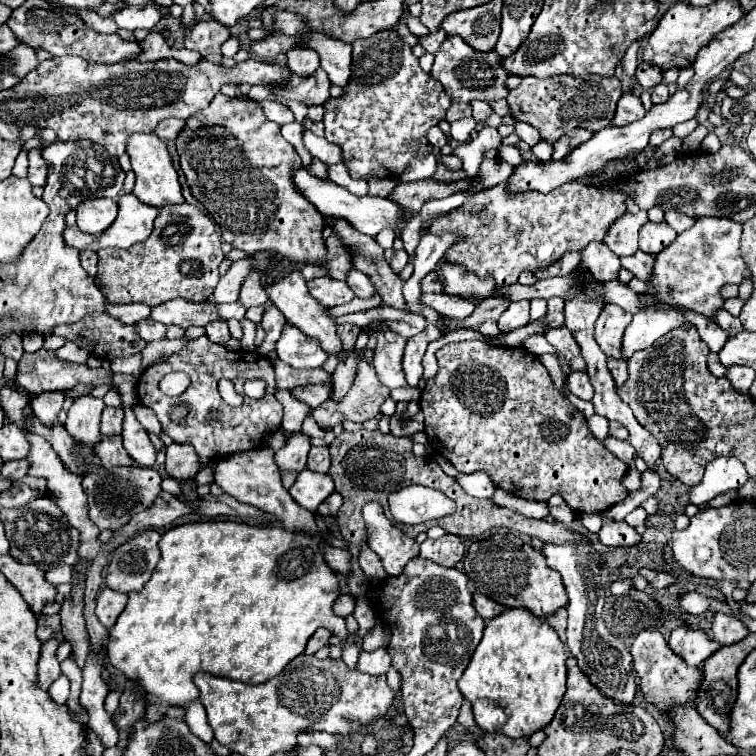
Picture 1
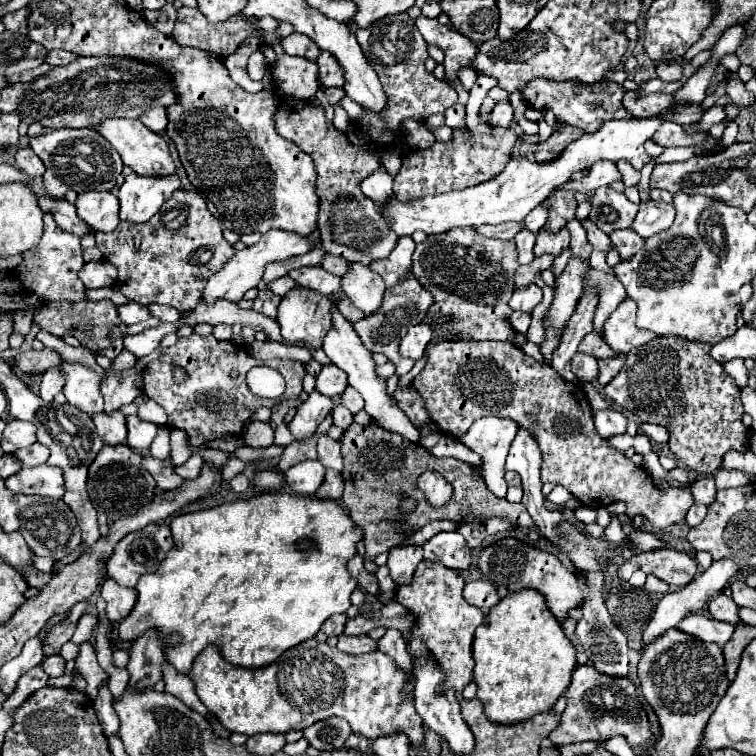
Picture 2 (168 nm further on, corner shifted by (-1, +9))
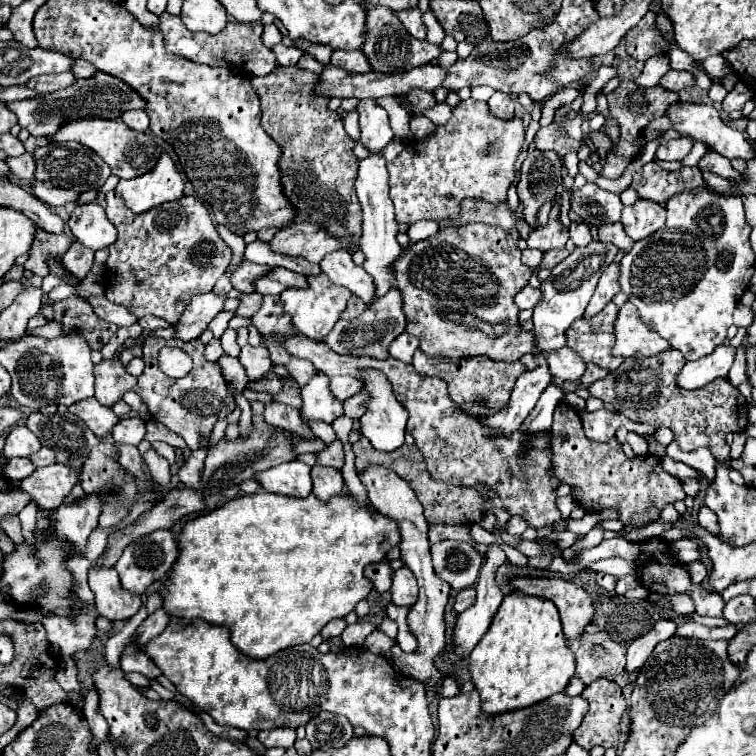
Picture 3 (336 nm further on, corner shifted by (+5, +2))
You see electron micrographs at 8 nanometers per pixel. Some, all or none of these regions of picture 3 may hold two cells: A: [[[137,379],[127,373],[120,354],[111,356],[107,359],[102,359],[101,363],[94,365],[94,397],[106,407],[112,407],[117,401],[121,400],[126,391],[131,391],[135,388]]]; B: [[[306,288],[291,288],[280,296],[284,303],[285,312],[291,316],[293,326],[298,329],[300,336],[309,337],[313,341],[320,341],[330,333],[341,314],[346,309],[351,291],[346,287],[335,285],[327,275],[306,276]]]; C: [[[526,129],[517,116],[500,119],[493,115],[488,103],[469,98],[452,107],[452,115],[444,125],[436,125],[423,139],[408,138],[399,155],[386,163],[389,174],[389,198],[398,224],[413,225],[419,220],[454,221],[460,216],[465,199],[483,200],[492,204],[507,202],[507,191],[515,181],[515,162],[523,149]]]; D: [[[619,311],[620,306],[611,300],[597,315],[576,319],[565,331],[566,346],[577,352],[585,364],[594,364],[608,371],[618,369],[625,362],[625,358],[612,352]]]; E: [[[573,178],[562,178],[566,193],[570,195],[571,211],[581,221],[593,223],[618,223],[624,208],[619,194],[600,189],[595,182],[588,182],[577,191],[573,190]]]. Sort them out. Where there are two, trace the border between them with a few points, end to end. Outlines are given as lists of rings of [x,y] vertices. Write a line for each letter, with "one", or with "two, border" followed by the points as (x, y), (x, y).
A: one
B: one
C: one
D: one
E: one

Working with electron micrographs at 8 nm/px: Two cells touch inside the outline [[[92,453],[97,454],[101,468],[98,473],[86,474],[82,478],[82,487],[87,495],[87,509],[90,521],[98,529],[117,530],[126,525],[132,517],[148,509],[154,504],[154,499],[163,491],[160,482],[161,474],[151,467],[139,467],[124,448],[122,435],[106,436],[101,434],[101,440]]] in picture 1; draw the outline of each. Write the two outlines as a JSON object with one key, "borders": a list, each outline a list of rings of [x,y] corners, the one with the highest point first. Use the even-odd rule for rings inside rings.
{"borders":[[[[101,434],[101,440],[98,440],[97,446],[91,451],[97,454],[97,460],[101,467],[106,469],[135,464],[124,448],[122,435],[106,436]]],[[[137,464],[110,469],[101,467],[98,473],[86,474],[81,485],[87,495],[90,521],[101,530],[122,528],[132,517],[154,504],[158,493],[163,491],[160,488],[160,482],[163,480],[160,476],[155,468],[139,467]]]]}

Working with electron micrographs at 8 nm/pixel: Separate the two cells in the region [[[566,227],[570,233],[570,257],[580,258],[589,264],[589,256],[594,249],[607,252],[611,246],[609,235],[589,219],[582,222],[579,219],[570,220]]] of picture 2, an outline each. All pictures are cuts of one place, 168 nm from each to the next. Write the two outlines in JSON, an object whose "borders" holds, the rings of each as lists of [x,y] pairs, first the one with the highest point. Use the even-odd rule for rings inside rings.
{"borders":[[[[579,219],[570,220],[567,224],[567,230],[570,233],[570,257],[580,258],[589,264],[589,256],[593,252],[592,244],[587,240],[585,227]]],[[[589,219],[582,221],[582,226],[585,227],[587,240],[592,244],[593,249],[601,252],[609,250],[609,246],[612,243],[609,235],[605,234],[599,227],[596,227],[595,223],[592,223]]]]}

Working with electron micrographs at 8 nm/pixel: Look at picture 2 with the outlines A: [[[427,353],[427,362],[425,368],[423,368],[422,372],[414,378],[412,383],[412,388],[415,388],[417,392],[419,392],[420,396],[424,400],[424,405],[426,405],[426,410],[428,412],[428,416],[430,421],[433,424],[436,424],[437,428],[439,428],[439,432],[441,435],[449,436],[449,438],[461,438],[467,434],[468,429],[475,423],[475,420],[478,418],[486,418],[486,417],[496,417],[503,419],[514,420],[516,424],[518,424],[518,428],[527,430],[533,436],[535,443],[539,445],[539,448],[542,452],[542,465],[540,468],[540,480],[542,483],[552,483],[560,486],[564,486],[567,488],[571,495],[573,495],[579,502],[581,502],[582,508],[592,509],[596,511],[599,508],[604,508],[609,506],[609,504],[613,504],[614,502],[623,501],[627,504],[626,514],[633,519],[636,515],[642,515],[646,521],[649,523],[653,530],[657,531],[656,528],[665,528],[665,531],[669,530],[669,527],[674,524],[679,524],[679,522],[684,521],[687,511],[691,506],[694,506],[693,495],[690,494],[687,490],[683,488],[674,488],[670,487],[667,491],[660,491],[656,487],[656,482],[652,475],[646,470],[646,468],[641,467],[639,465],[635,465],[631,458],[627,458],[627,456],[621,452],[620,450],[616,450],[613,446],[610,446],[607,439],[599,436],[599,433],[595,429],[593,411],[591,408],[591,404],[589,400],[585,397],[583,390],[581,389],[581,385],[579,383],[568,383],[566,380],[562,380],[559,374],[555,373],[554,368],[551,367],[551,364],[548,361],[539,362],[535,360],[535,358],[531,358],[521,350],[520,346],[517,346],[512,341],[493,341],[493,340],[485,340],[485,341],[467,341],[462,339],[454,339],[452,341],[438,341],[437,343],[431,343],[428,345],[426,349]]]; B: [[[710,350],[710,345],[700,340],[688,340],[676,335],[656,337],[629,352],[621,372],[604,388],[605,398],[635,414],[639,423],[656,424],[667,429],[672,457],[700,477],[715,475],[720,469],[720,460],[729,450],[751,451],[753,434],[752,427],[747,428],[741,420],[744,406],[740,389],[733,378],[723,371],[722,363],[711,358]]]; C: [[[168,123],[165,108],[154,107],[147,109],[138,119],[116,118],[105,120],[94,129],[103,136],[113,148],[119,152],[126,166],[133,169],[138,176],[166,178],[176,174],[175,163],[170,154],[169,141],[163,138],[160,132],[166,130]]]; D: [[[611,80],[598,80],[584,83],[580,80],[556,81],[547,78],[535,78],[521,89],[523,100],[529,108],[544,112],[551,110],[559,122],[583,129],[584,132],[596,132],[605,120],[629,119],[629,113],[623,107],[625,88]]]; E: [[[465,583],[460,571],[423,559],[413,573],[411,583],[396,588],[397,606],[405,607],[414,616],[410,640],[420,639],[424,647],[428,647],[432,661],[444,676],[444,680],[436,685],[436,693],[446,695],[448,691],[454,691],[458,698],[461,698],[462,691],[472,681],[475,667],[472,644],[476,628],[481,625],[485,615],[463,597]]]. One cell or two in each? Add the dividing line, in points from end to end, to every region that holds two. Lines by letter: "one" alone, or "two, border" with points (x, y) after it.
A: one
B: one
C: two, border (138, 120), (149, 127), (159, 133)
D: one
E: one

